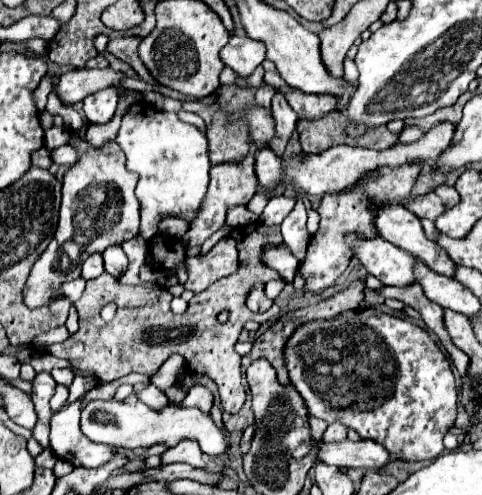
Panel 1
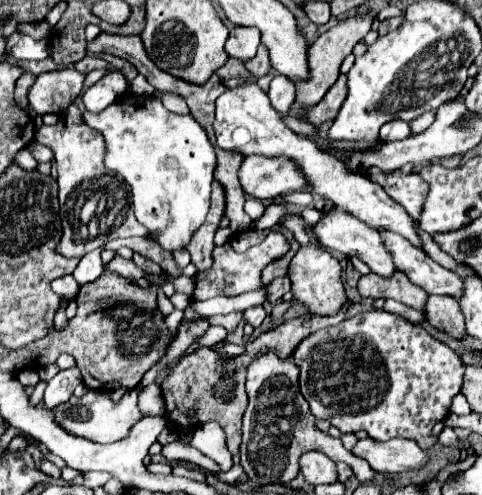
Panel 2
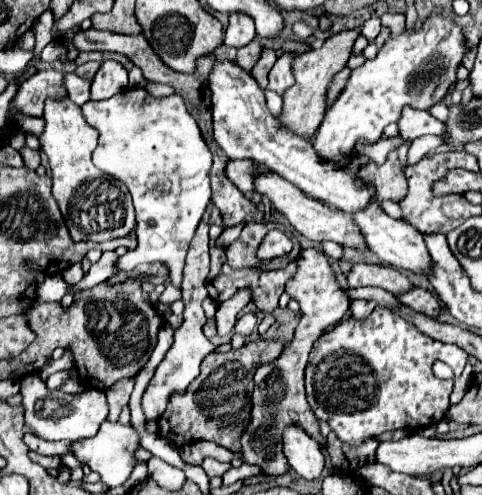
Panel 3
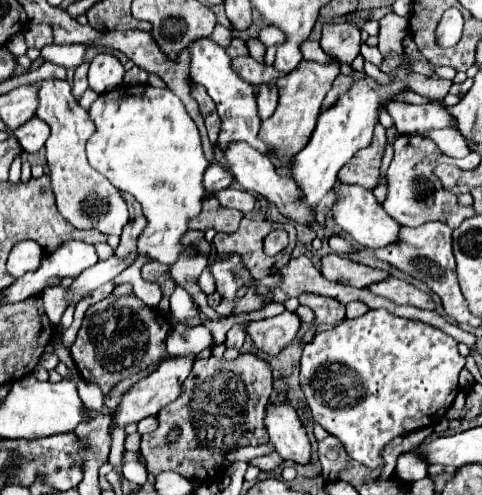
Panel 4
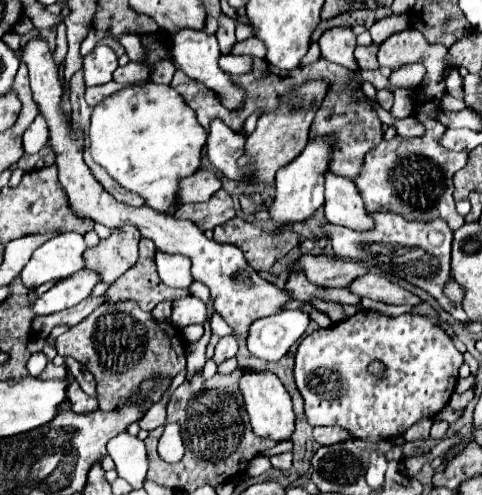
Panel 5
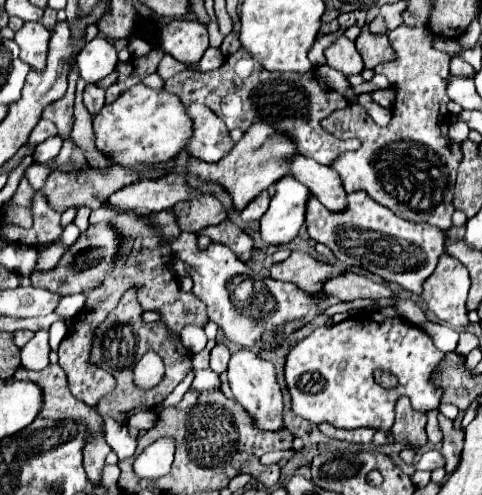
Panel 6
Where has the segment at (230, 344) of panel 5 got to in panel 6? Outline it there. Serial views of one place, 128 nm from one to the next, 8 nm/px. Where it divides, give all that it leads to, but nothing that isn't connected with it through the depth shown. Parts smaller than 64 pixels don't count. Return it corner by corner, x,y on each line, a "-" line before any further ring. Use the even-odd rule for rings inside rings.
216,344
210,352
210,368
216,372
216,374
222,374
226,372
226,366
228,366
228,358
230,358
230,350
222,344

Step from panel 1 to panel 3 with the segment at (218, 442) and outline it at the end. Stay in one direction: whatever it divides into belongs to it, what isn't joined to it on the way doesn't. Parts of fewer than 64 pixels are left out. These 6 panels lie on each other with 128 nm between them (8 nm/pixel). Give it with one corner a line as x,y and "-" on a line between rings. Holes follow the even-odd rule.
28,374
20,379
20,393
24,406
24,424
26,428
42,440
80,440
92,438
100,422
108,418
106,396
100,390
88,390
82,394
64,394
58,390
50,390
38,374

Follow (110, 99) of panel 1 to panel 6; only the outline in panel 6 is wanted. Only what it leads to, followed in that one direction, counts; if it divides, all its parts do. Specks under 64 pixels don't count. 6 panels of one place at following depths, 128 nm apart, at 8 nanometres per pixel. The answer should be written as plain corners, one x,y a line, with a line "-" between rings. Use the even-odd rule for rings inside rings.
96,36
86,42
86,46
76,56
78,72
88,84
96,84
104,76
108,76
114,70
116,62
116,48
104,36

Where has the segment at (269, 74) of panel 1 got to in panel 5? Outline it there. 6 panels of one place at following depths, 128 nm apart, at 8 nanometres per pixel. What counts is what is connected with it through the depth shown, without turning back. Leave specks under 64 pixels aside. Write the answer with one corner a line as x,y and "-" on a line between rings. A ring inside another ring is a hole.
220,14
218,16
218,32
216,32
216,38
220,42
220,52
222,54
230,54
230,48
236,42
236,38
234,38
234,20
228,18
226,14

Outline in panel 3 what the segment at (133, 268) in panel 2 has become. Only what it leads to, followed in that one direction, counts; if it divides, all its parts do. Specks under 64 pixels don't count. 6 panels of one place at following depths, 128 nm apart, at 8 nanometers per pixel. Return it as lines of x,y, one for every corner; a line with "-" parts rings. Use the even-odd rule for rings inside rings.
102,252
102,258
90,268
88,276
86,276
82,282
78,282
74,288
76,288
76,290
94,288
96,284
100,284
100,282
104,282
106,278
114,276
114,274
112,274
112,264
114,264
114,262
116,262
116,252

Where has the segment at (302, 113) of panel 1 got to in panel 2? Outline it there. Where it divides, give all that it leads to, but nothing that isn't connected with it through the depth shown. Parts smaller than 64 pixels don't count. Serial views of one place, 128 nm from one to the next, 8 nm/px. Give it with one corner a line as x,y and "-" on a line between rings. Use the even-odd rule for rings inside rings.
340,74
338,80
334,82
334,86
328,90
328,94
314,108
310,108
306,120
316,126
330,122
332,116
338,114
344,98
346,98
346,74

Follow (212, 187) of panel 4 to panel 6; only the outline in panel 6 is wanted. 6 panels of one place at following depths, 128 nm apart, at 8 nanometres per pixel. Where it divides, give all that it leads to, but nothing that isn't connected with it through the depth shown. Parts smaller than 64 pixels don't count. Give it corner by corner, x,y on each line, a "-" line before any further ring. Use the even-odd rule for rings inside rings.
170,172
158,180
142,180
116,190
108,198
112,208
100,206
98,210
92,210
90,224
112,220
120,214
120,208
138,212
160,212
174,208
174,204
180,200
188,200
188,186
182,174

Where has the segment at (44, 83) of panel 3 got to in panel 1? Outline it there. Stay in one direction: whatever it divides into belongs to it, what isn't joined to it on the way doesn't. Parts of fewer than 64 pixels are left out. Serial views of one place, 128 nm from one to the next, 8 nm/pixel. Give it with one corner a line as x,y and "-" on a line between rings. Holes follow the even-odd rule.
76,68
68,70
58,78
58,86
54,84
56,96
64,104
76,104
82,102
88,94
94,94
96,90
116,86
118,88
118,72
112,68
106,70
88,70
88,68

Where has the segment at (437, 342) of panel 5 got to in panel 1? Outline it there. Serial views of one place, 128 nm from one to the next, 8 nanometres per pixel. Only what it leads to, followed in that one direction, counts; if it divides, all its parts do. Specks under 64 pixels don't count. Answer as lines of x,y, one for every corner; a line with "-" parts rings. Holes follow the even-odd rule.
368,308
368,310
362,310
362,312
356,312
356,310
346,310
344,314
332,318
332,320
316,320
312,324
304,324
300,326
292,336
290,340
286,342
286,350
284,350
284,356
286,356
286,368
288,368
288,374
290,374
290,380
294,382
296,390
300,392
300,396
304,398
306,406
308,406
308,412
310,416
316,416
316,418
322,418
326,422
340,422
344,424
346,428
352,428
360,434
360,438
370,438
378,444
382,444
384,448
388,448
390,452
394,454
400,454
400,460
434,460
440,456
440,452
444,452
444,444
442,444
442,438
444,434
448,432
448,428
454,424
456,420
456,382
454,382
454,372
452,372
452,364
450,360
444,356
444,352
438,348
438,344
430,338
428,330
420,328
418,324
412,324
408,320
402,320
402,318
396,318
392,314
386,314
386,312
380,312
380,310
374,310
374,308

